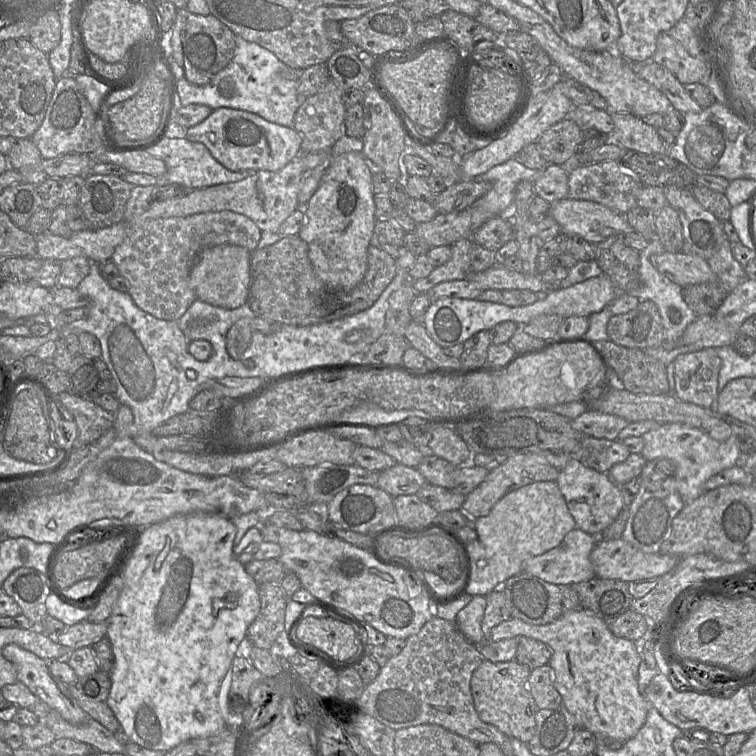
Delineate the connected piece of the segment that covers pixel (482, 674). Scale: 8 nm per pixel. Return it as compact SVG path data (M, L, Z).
M483 660L473 672L470 682L474 707L479 718L495 726L509 738L528 743L535 733L535 716L538 711L534 698L528 690L531 670L515 660L493 663Z

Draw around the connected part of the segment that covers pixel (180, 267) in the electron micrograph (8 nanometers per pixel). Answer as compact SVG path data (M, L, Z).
M157 185L135 186L132 189L123 217L126 237L116 247L112 260L119 275L127 279L128 293L141 310L158 319L177 321L197 299L189 279L201 252L222 244L253 251L257 248L262 230L247 216L229 210L184 217L144 218L156 190Z

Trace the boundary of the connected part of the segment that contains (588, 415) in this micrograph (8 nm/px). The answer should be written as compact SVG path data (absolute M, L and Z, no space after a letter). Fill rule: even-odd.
M592 408L571 420L572 427L584 436L610 441L617 440L619 432L629 423L625 418L606 414Z

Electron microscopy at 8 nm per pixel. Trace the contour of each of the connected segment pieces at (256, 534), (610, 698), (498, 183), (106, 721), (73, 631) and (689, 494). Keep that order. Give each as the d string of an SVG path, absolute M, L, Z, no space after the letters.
M252 527L247 530L239 544L234 546L233 555L245 565L253 560L278 559L281 547L276 543L264 541L259 527Z
M584 608L567 611L555 621L543 625L511 618L492 628L490 641L520 636L542 641L549 646L552 655L548 665L553 670L553 685L561 695L562 705L576 718L582 729L594 735L605 735L624 741L638 733L652 706L638 689L638 668L642 660L633 641L616 637L604 620Z
M513 157L473 178L490 183L490 189L469 206L473 232L491 217L508 214L514 203L517 185L521 181L534 182L541 171L527 168Z
M101 670L78 677L68 686L72 698L90 718L115 733L121 724L107 703L110 690L110 674Z
M85 620L67 626L55 640L70 650L77 650L82 647L92 646L105 637L107 628L107 622L89 622Z
M664 423L645 433L642 438L644 448L641 454L647 461L667 458L674 462L676 488L685 504L691 503L706 491L705 483L709 478L742 461L737 436L718 441L701 429L678 423Z

